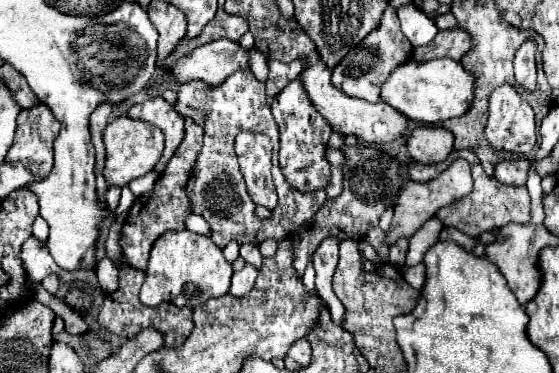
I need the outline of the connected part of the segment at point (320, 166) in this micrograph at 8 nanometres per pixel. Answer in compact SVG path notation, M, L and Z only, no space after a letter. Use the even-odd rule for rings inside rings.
M300 79L288 83L272 101L272 115L276 125L280 127L280 165L284 167L284 175L292 187L298 191L314 191L322 189L330 183L330 163L326 159L328 139L332 135L332 127L328 121L312 107L308 95L300 87Z

